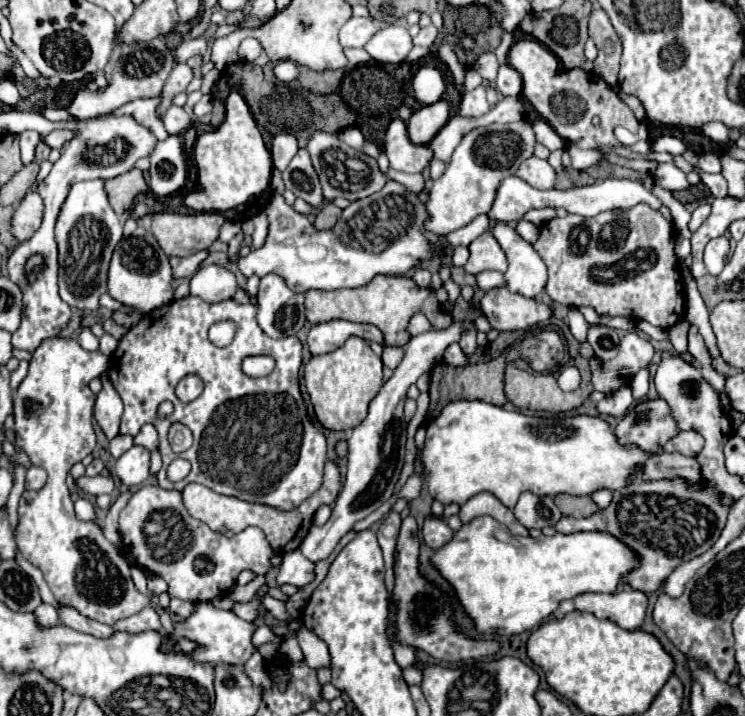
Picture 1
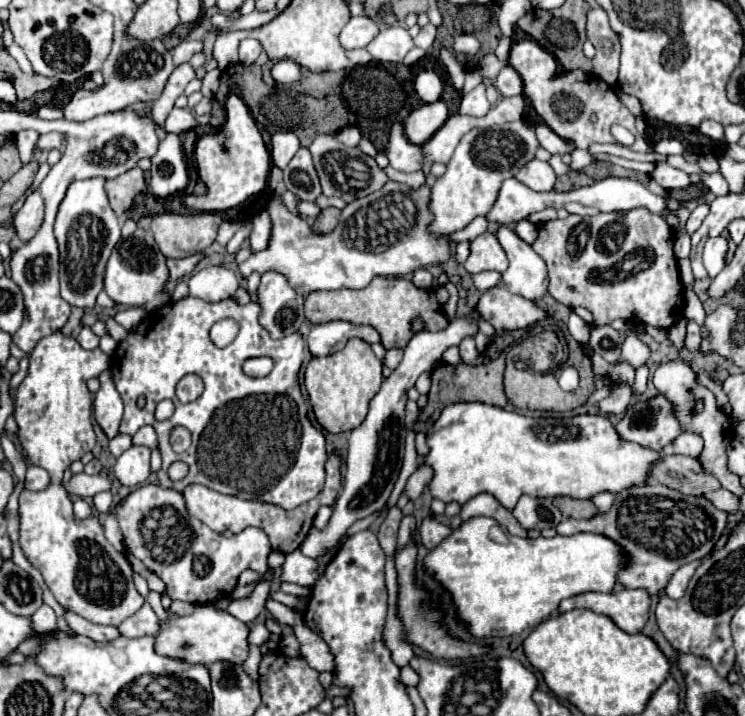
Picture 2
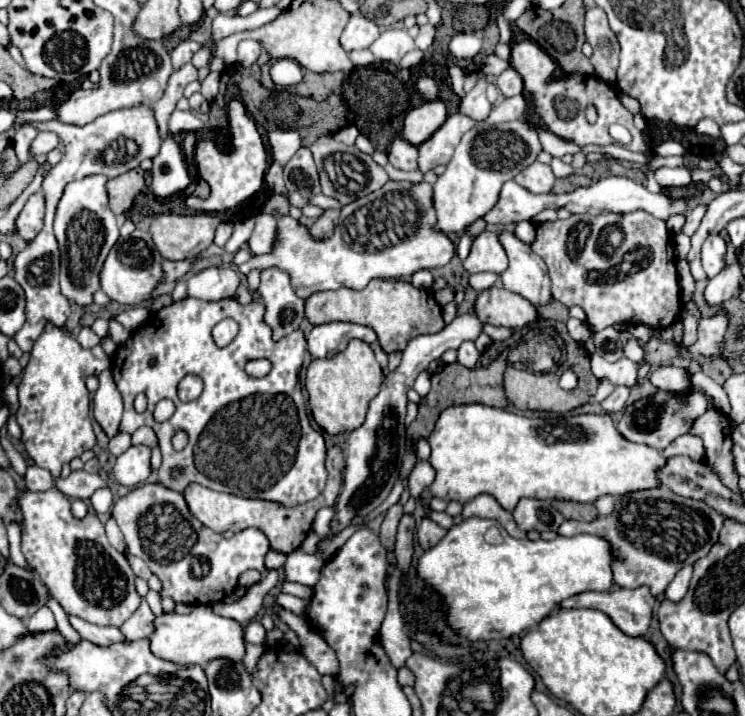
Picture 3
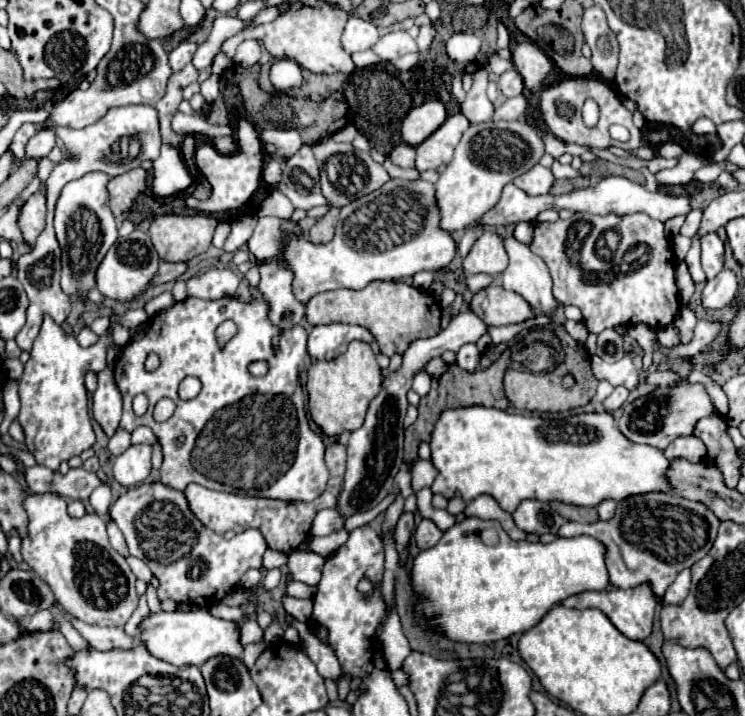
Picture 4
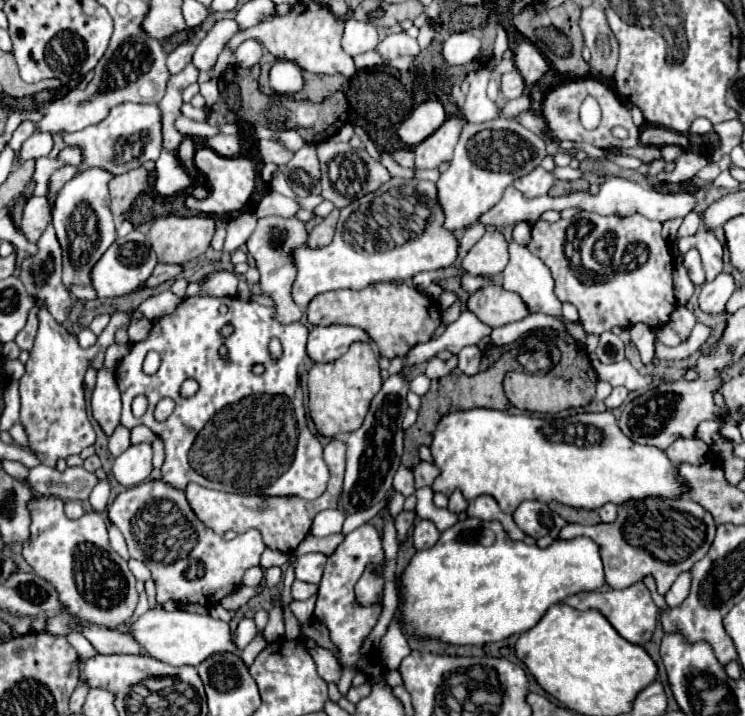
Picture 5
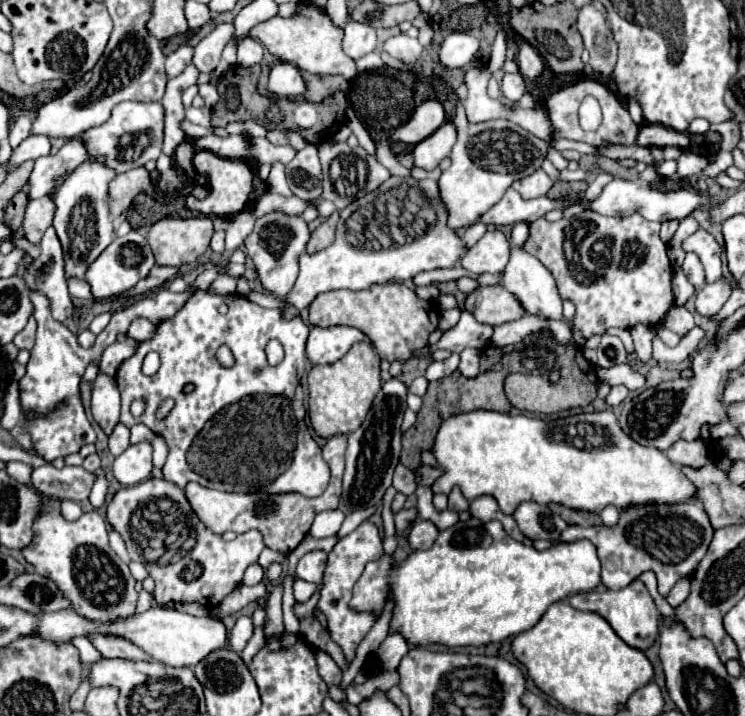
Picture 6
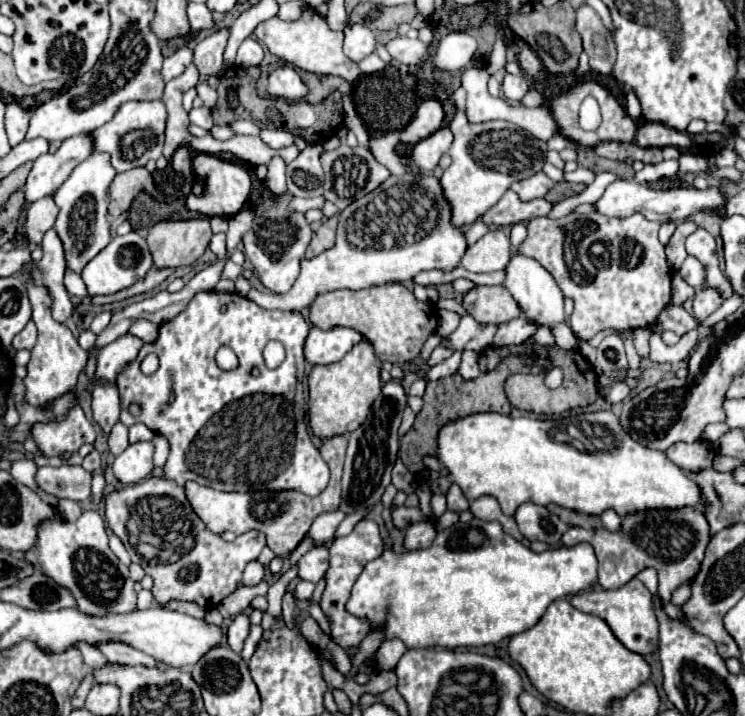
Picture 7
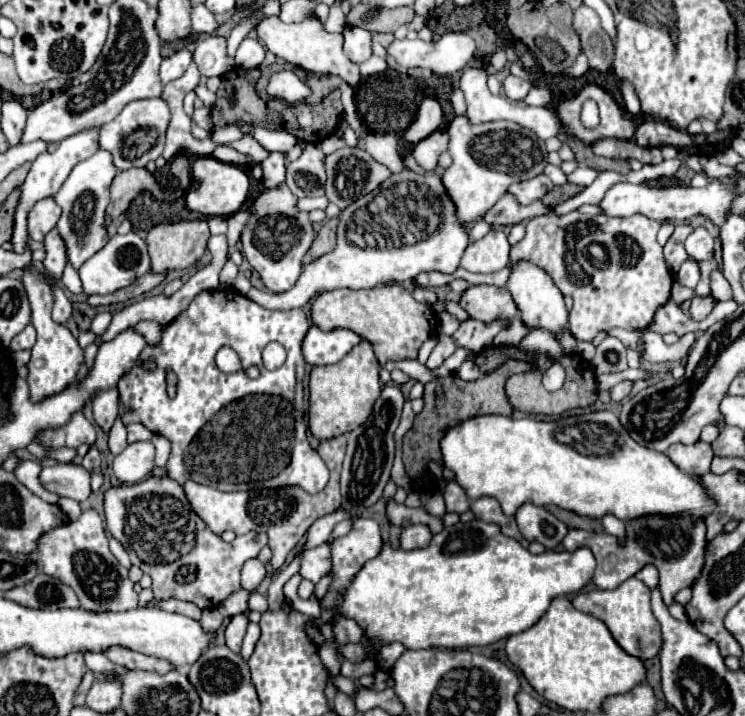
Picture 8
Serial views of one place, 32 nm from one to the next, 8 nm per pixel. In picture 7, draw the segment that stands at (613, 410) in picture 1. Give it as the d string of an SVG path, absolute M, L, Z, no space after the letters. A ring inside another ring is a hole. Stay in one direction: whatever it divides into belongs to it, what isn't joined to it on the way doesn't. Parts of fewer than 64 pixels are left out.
M618 382L618 384L614 384L614 386L608 390L608 402L612 402L612 404L622 402L628 394L630 394L628 384L626 384L626 382Z

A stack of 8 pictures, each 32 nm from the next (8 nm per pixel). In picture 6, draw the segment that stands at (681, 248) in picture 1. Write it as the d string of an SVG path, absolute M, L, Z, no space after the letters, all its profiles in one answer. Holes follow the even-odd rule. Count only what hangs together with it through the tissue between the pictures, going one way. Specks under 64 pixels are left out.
M698 228L692 236L686 238L682 246L686 253L696 252L700 262L704 264L708 284L718 282L722 278L722 262L720 262L722 250L720 250L720 246L718 246L718 242L714 240L712 234Z

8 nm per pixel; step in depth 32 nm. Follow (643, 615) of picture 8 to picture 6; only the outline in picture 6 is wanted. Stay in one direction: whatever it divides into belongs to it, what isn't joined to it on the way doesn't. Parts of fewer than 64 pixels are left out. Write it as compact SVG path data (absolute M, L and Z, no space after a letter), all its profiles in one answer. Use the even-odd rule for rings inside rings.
M634 580L630 582L630 586L612 592L612 590L590 590L590 592L580 592L568 598L568 604L574 606L576 610L584 610L584 612L596 612L600 614L610 626L612 630L630 646L636 648L640 652L646 652L658 636L658 608L648 592L648 588L640 582Z

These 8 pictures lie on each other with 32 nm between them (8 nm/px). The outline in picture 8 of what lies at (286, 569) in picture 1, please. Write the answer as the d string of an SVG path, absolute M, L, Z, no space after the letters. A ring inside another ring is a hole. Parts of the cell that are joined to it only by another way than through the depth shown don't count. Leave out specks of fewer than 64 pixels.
M324 542L312 550L306 550L302 556L302 578L310 582L318 582L324 574L332 570L332 554L330 554L330 542Z

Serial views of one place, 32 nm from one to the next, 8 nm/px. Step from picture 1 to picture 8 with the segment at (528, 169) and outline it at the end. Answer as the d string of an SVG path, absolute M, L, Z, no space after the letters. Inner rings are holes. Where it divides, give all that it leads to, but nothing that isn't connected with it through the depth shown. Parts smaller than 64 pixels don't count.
M540 174L536 178L532 178L532 180L524 180L520 184L512 184L508 188L508 192L516 198L518 204L528 206L528 204L532 204L536 200L542 200L544 194L550 192L552 188L554 188L552 180L548 176L544 176L544 174Z

